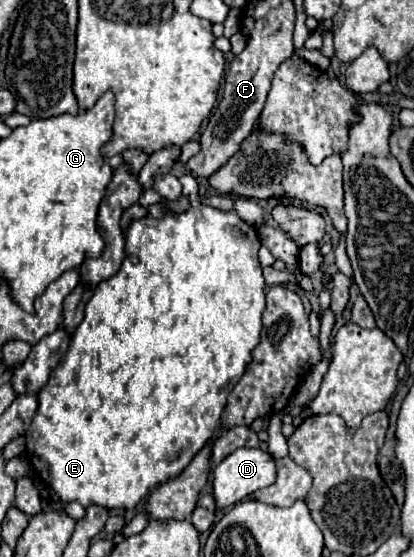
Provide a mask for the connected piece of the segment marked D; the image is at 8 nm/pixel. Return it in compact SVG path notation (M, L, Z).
M237 448L213 470L213 500L217 508L229 508L259 488L275 482L275 462L269 452L259 448Z

